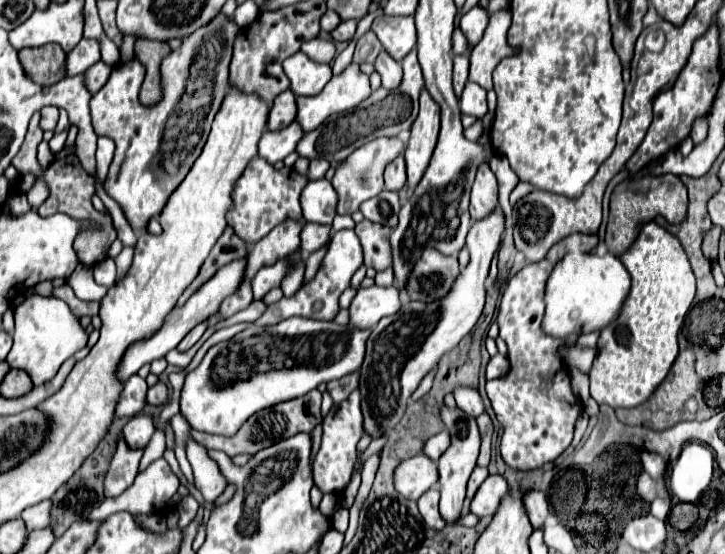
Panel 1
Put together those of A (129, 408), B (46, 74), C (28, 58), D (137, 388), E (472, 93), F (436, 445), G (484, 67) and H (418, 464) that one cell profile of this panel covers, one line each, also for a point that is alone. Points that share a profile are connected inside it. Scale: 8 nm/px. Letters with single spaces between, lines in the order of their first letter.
A D
B C
E
F
G
H

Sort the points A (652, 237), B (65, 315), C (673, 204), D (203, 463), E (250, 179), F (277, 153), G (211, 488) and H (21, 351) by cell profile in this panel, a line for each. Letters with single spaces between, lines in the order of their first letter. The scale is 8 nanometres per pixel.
A
B H
C
D G
E
F

